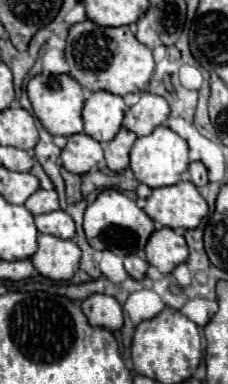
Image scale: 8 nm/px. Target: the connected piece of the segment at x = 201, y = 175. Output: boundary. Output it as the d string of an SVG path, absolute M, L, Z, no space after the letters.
M191 163L189 165L189 173L191 173L191 181L197 185L197 187L205 187L209 183L209 177L207 177L207 167L203 163Z

